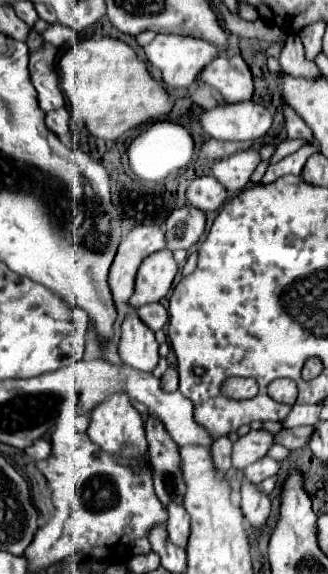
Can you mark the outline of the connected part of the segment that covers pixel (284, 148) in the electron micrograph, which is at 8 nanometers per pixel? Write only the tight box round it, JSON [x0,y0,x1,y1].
[270,139,306,164]

